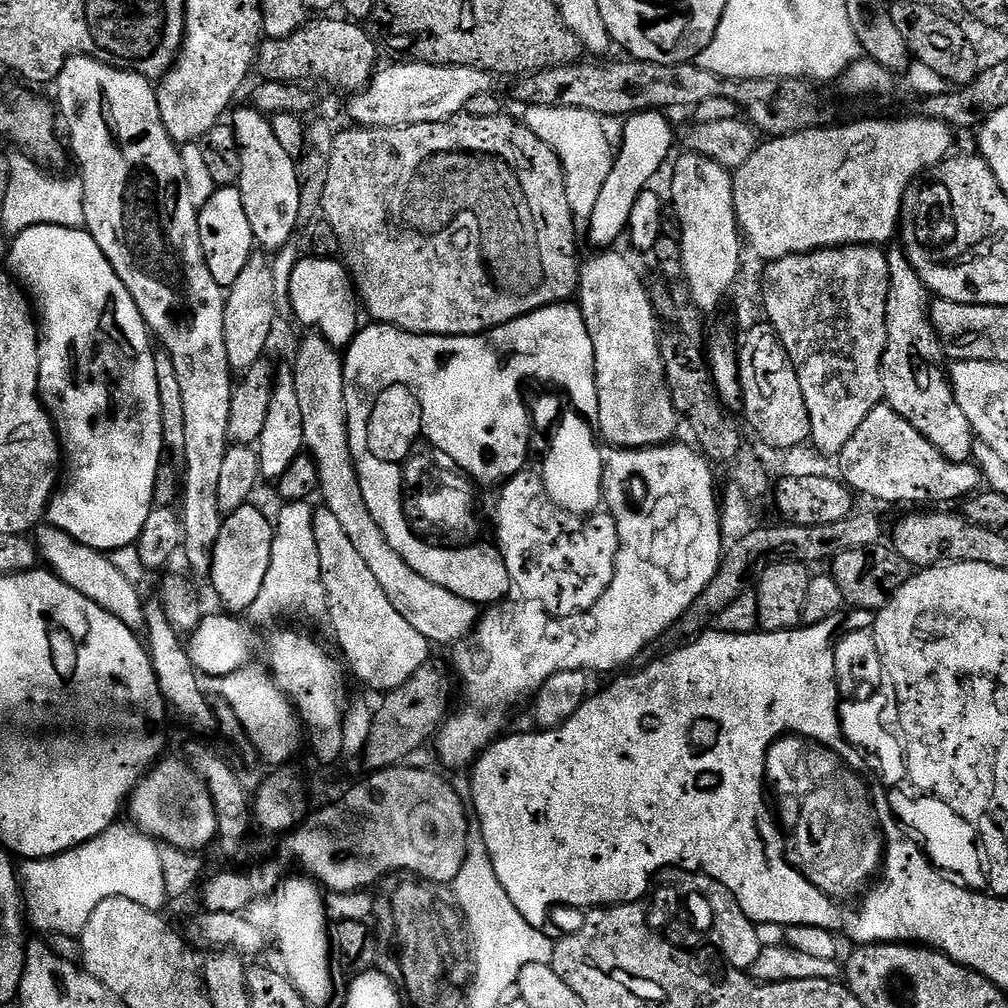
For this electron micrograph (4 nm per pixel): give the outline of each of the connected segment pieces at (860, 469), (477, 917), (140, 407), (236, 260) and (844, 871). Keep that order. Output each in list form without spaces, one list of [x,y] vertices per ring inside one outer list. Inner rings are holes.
[[[881,402],[866,422],[854,430],[854,438],[846,442],[838,463],[843,483],[853,493],[873,496],[888,504],[924,504],[927,500],[963,501],[981,487],[982,472],[975,463],[948,460],[906,418],[902,418]]]
[[[473,847],[466,854],[462,870],[458,870],[458,878],[454,881],[454,899],[470,937],[474,961],[468,989],[469,1005],[480,1004],[483,1000],[488,1004],[503,1001],[509,995],[507,992],[516,988],[516,980],[526,966],[552,963],[556,949],[553,937],[548,937],[547,931],[530,926],[530,922],[518,914],[518,906],[514,906],[510,894],[502,890],[502,882],[498,882],[498,874],[494,874],[494,866],[484,847]]]
[[[64,222],[34,223],[24,232],[18,233],[11,241],[6,264],[11,275],[26,289],[31,303],[38,306],[38,320],[42,325],[42,331],[38,336],[40,342],[40,398],[44,401],[44,408],[52,418],[52,426],[56,430],[62,449],[62,464],[66,469],[62,476],[62,483],[57,487],[52,499],[48,501],[47,523],[51,527],[61,528],[78,542],[96,548],[105,554],[115,553],[115,548],[124,548],[127,544],[135,545],[144,532],[146,518],[154,510],[152,503],[154,478],[158,474],[158,466],[166,452],[164,431],[162,430],[162,406],[158,398],[158,374],[154,374],[156,352],[154,347],[152,348],[153,341],[150,339],[148,326],[144,323],[134,298],[130,298],[130,290],[126,290],[126,286],[122,286],[122,278],[118,278],[118,274],[114,274],[114,266],[110,266],[106,254],[102,254],[102,250],[98,246],[98,242],[94,242],[92,235],[83,227],[69,226]]]
[[[239,187],[218,188],[211,193],[213,196],[205,204],[203,201],[199,209],[200,241],[206,258],[206,266],[210,274],[214,274],[214,282],[218,282],[220,288],[229,290],[242,274],[247,260],[251,258],[254,241],[250,230],[250,218],[246,218]]]
[[[795,734],[775,740],[768,749],[766,761],[767,779],[771,783],[773,780],[777,794],[788,800],[780,808],[784,815],[784,828],[788,831],[784,840],[784,854],[788,857],[788,863],[797,868],[818,890],[833,898],[840,898],[843,892],[852,892],[855,888],[863,889],[881,867],[886,847],[878,820],[872,817],[868,796],[864,793],[863,786],[856,781],[855,774],[848,768],[851,767],[836,752]]]

